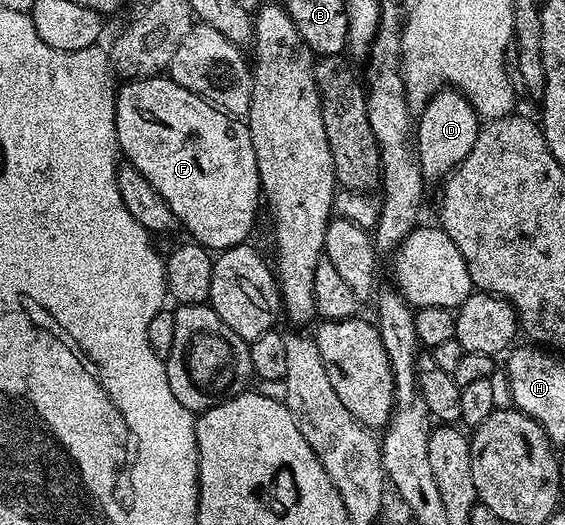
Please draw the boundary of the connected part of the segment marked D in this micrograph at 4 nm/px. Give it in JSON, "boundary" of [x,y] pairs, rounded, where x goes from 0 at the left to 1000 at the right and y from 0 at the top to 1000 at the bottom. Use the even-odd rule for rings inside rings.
{"boundary":[[[802,170],[770,175],[736,227],[736,301],[749,343],[788,343],[835,291],[850,248],[850,221],[832,194]]]}

